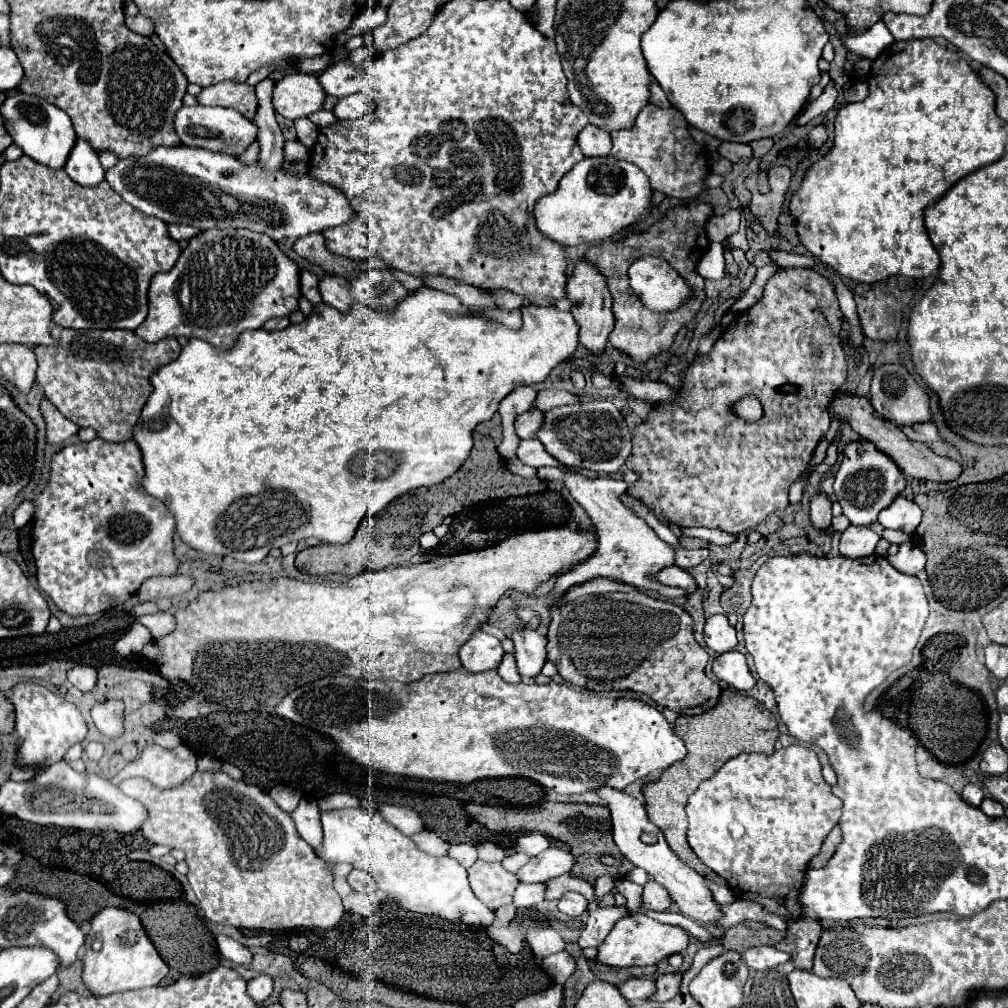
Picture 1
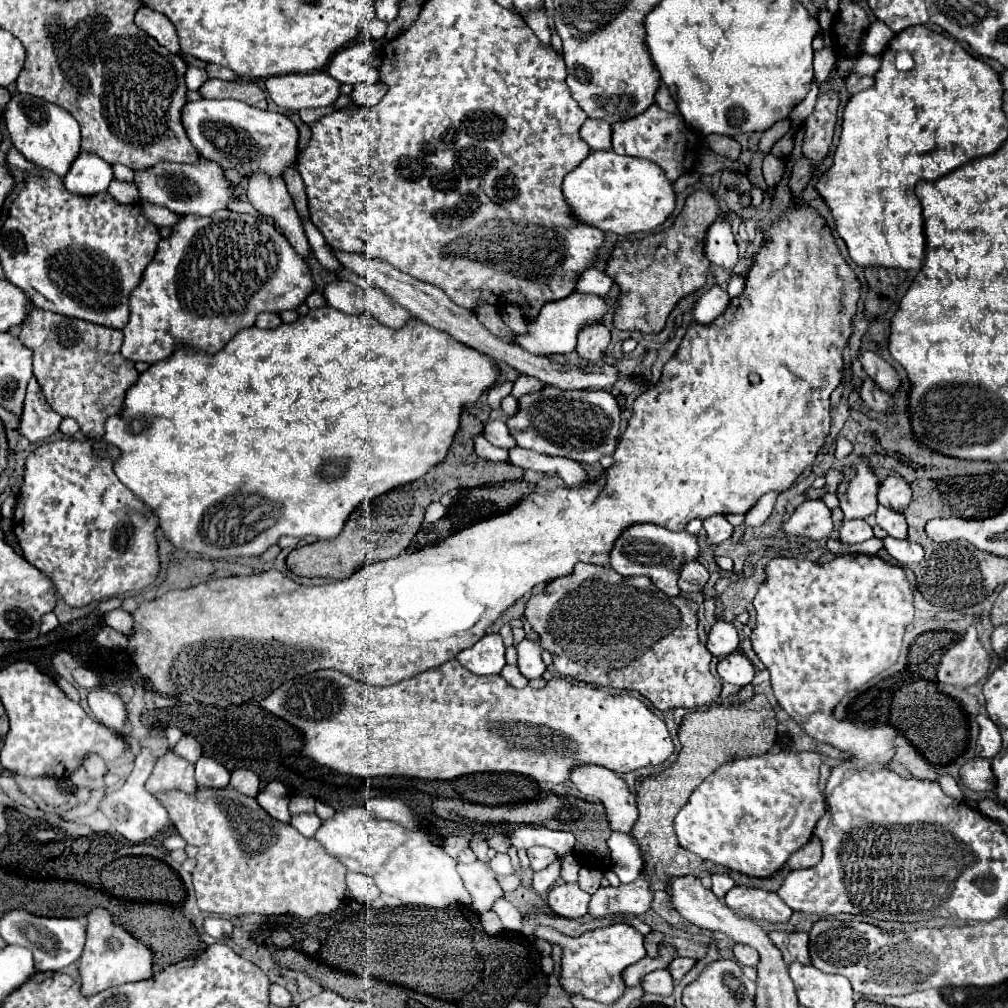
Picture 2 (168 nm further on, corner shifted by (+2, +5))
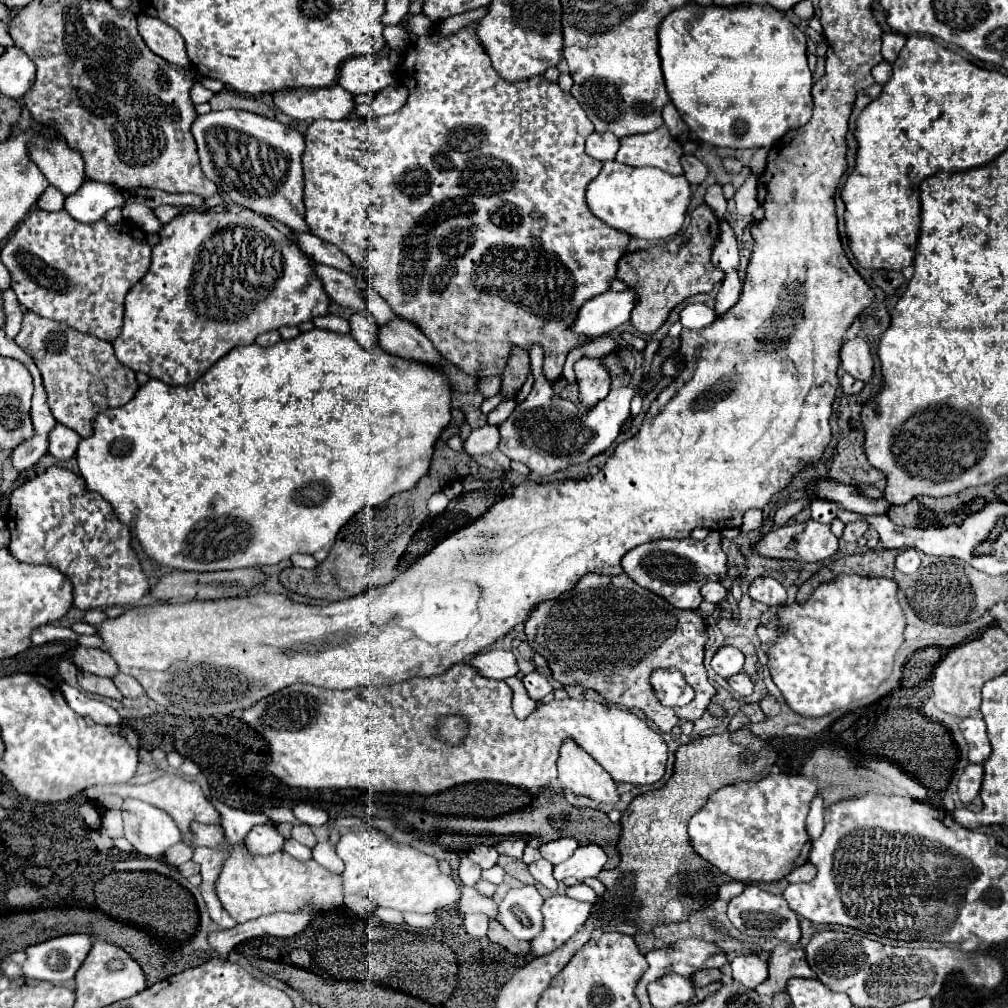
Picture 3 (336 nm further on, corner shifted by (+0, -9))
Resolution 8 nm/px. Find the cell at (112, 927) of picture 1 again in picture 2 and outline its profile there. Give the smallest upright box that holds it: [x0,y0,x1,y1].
[80,908,152,996]

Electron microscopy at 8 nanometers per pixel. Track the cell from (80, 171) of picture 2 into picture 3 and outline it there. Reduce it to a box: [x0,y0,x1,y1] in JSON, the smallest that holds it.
[64,180,124,224]

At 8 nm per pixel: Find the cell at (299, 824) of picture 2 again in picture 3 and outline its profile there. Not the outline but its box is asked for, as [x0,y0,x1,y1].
[284,838,312,860]

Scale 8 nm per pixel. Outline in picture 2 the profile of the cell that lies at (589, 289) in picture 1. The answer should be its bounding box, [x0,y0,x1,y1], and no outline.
[576,324,610,364]

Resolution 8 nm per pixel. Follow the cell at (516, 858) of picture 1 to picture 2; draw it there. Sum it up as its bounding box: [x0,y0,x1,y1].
[490,853,513,874]

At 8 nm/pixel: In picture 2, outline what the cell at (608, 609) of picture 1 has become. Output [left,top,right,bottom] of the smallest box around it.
[524,564,722,712]

